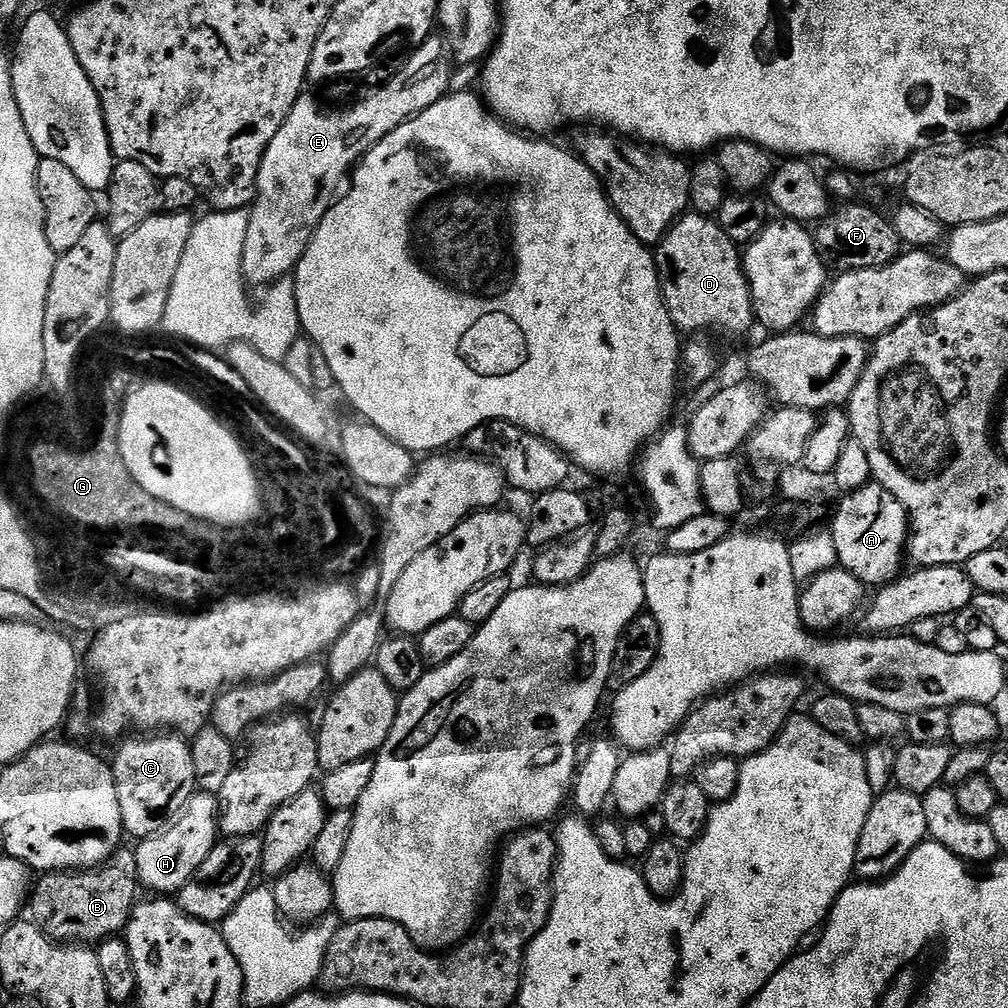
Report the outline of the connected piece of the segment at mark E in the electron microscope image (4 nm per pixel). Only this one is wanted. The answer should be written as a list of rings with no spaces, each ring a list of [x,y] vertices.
[[[443,35],[429,36],[427,42],[419,45],[409,56],[412,57],[405,62],[404,69],[385,88],[370,93],[365,100],[360,100],[349,108],[327,112],[314,97],[308,96],[309,94],[300,95],[298,102],[294,102],[286,122],[282,122],[278,134],[270,138],[270,146],[266,146],[266,154],[262,154],[258,170],[256,198],[252,201],[248,212],[242,258],[244,278],[249,285],[271,286],[276,281],[285,279],[304,257],[317,226],[322,222],[324,215],[332,209],[338,193],[345,187],[346,181],[351,177],[356,165],[363,160],[364,155],[375,144],[382,142],[386,134],[398,130],[398,126],[402,126],[407,120],[413,120],[415,116],[422,114],[422,110],[434,106],[434,102],[449,95],[448,83],[452,80],[454,57],[450,51],[449,41]]]

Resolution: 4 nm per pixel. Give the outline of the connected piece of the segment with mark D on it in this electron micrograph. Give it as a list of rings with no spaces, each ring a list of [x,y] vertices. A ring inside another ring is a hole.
[[[685,214],[672,225],[663,240],[655,245],[656,269],[660,275],[660,293],[668,307],[674,326],[684,334],[712,334],[744,336],[754,328],[752,295],[744,273],[741,249],[720,229],[715,219],[695,214]]]

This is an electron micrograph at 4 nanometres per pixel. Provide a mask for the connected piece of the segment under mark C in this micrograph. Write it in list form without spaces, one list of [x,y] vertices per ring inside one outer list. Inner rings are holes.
[[[144,734],[139,738],[125,739],[120,746],[116,757],[111,757],[110,760],[114,786],[118,790],[118,806],[122,814],[125,833],[129,837],[136,836],[135,839],[141,841],[147,836],[163,832],[184,811],[184,807],[188,805],[188,799],[192,797],[193,792],[197,791],[192,749],[189,741],[179,734]]]

